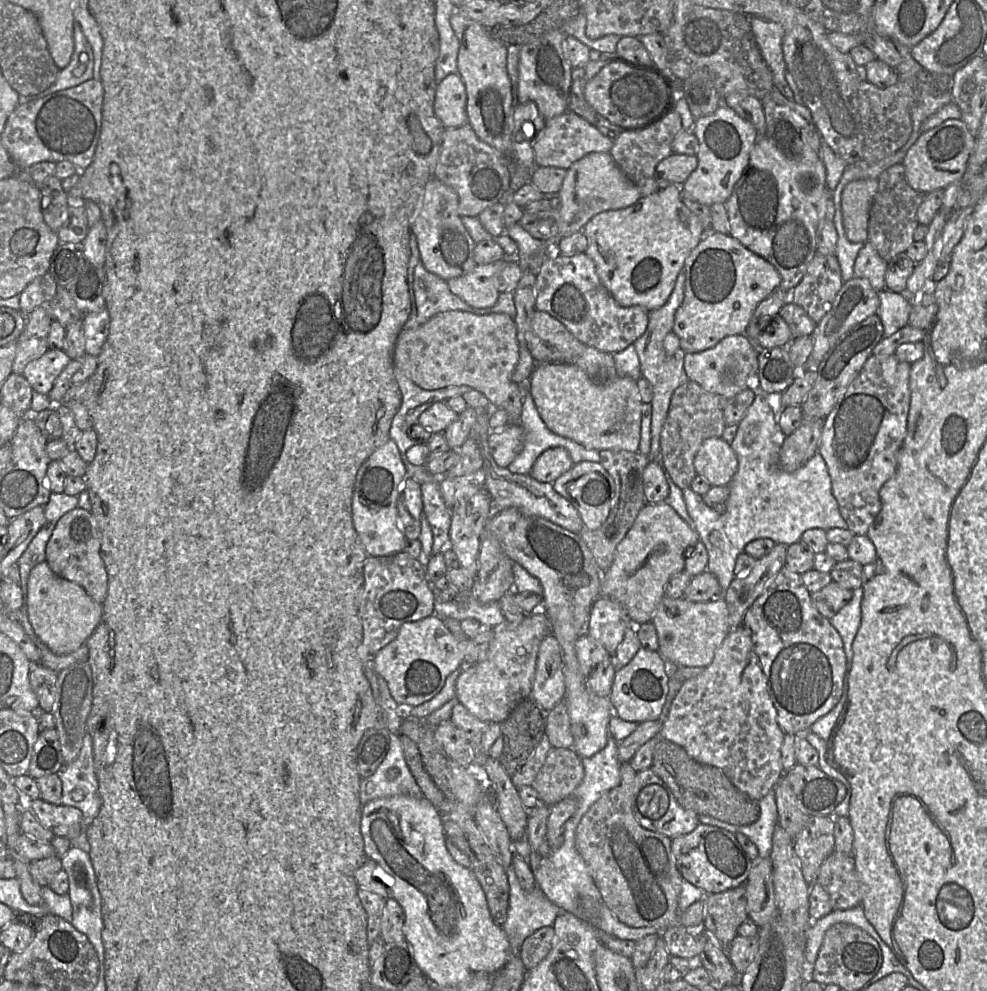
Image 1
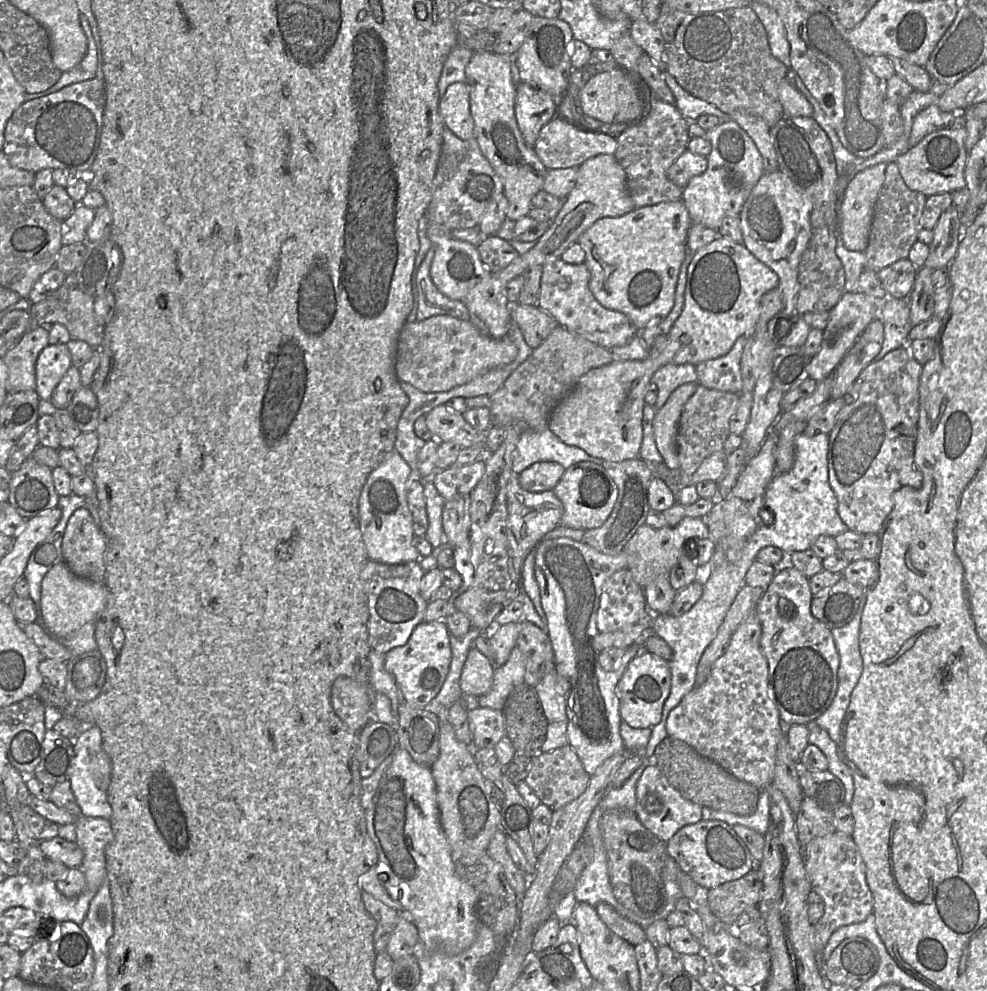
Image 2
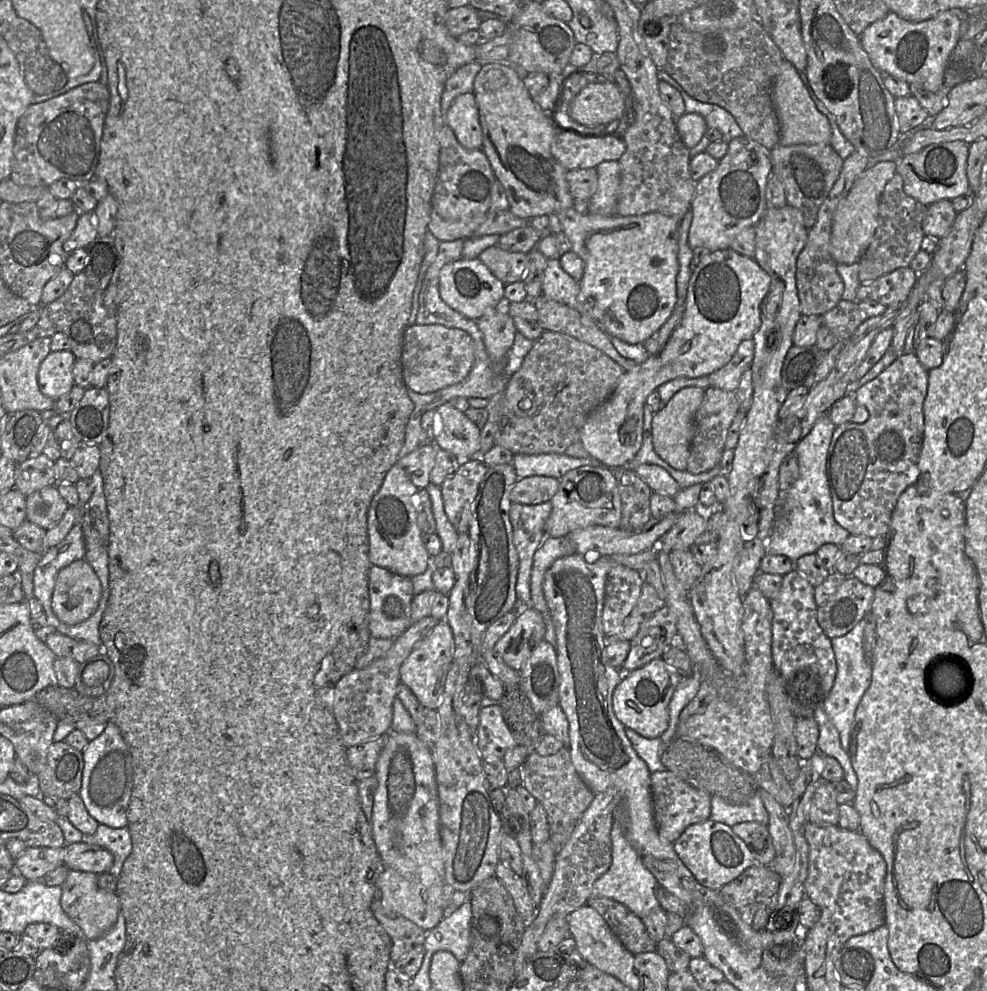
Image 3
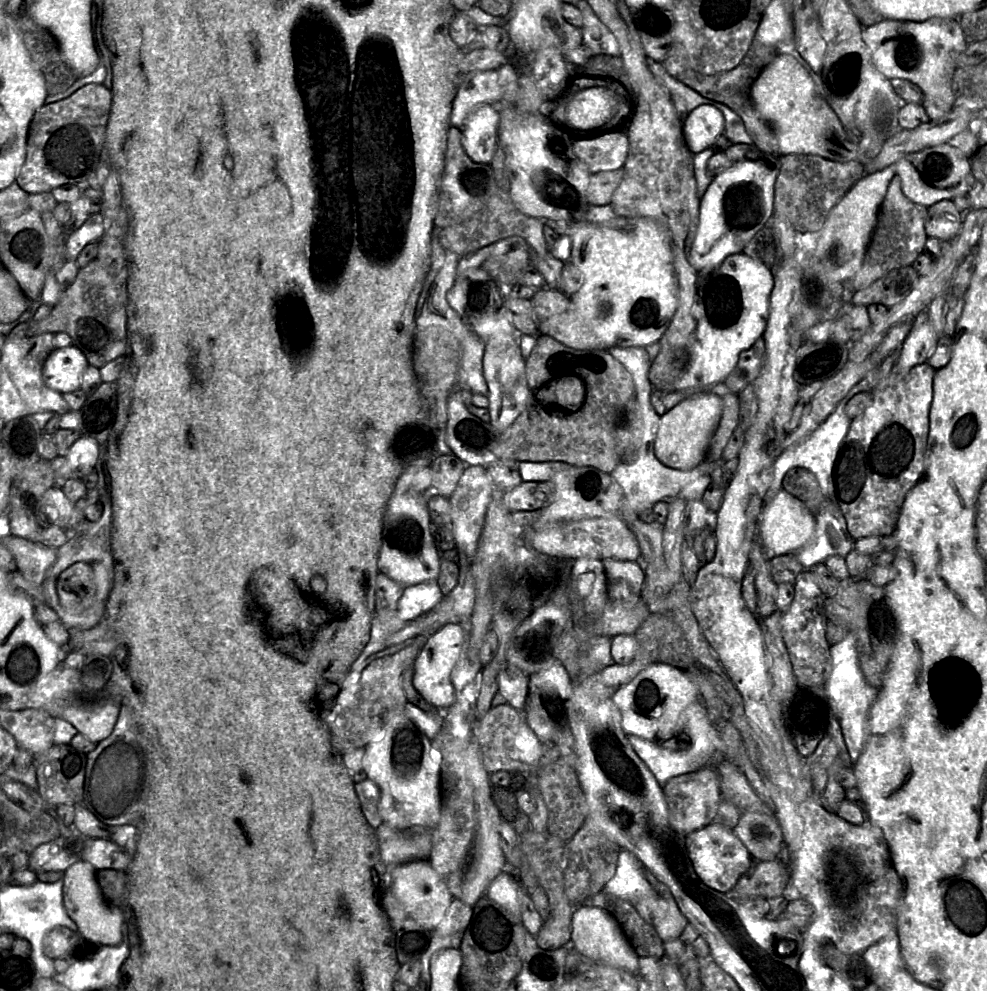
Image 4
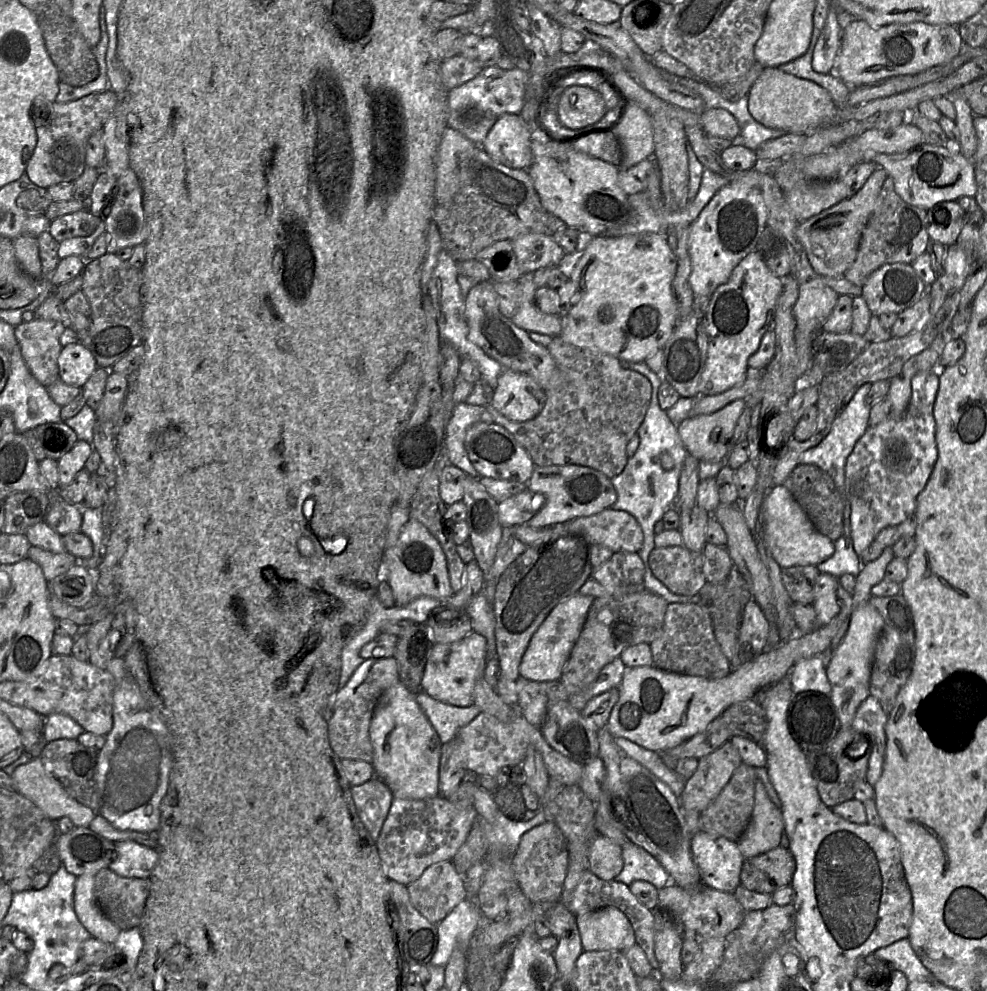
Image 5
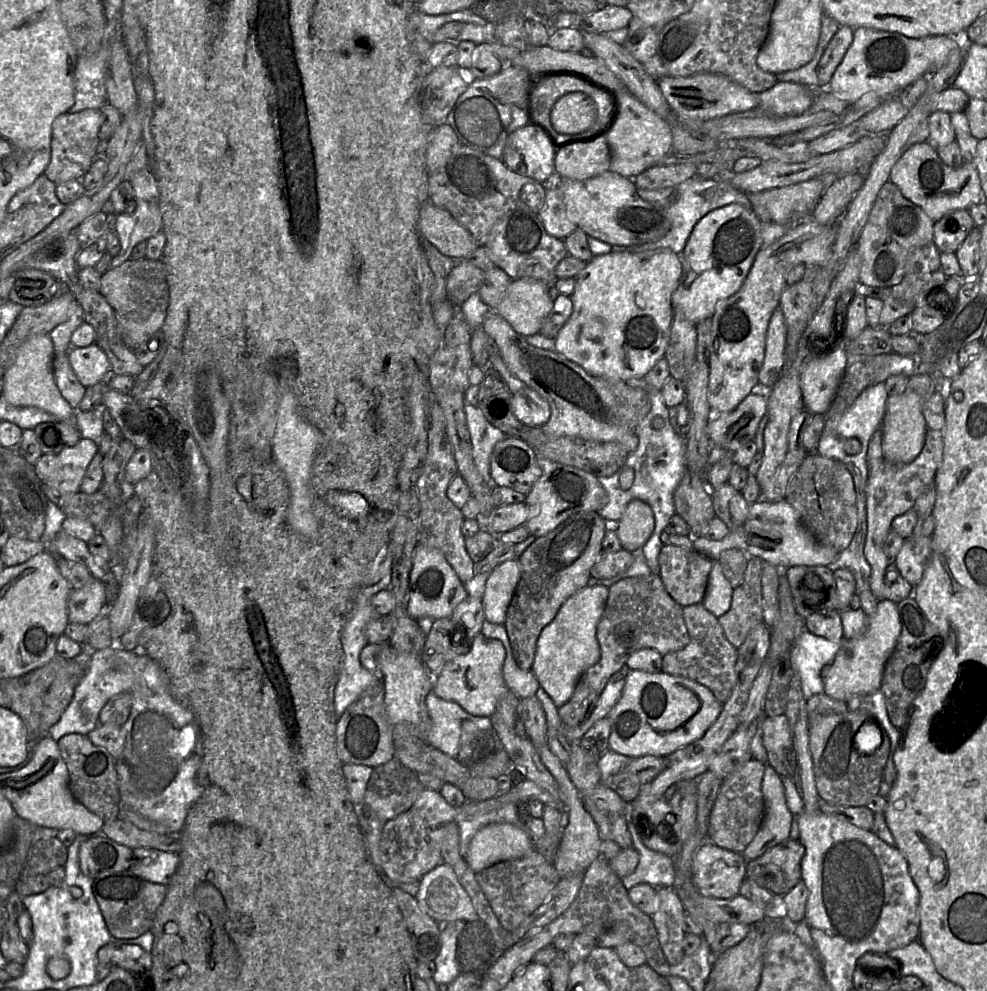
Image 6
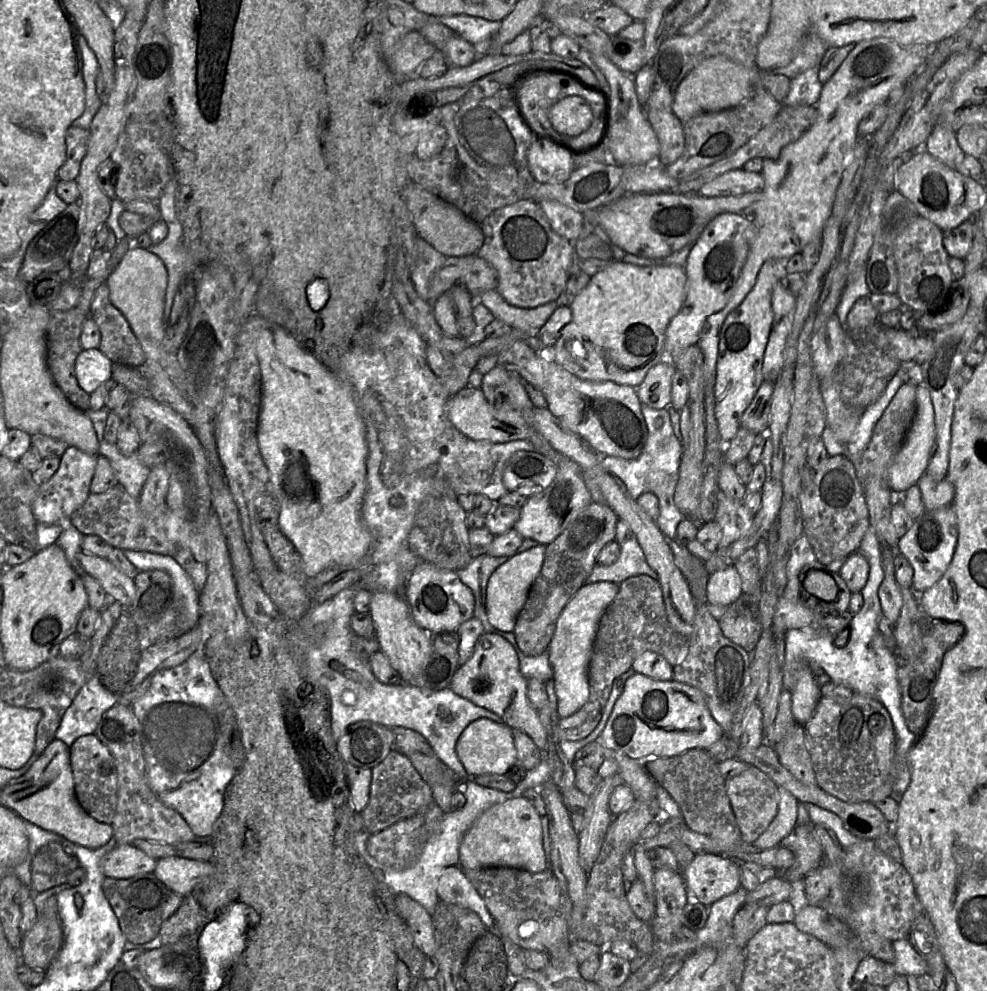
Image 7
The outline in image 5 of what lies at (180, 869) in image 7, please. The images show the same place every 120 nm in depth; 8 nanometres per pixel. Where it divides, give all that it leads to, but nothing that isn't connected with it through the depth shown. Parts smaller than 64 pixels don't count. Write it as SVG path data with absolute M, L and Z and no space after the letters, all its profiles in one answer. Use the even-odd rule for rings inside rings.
M131 840L114 842L115 856L109 865L113 872L131 878L149 878L159 860L156 848Z

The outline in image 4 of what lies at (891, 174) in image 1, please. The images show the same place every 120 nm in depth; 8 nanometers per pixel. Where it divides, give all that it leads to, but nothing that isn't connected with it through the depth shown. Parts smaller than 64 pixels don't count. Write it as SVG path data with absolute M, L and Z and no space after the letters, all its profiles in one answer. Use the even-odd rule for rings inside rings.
M897 174L894 175L878 209L873 234L862 264L851 279L854 291L868 287L893 269L912 266L922 253L928 238L924 226L926 216L927 207L907 198L902 191L900 177Z

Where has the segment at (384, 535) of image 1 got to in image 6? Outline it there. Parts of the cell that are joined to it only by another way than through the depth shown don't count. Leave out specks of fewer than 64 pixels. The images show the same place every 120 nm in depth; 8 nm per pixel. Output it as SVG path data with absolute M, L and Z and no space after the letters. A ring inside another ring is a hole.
M418 544L413 557L409 577L409 601L407 611L414 619L430 617L433 620L451 617L454 609L469 595L447 559L437 549Z

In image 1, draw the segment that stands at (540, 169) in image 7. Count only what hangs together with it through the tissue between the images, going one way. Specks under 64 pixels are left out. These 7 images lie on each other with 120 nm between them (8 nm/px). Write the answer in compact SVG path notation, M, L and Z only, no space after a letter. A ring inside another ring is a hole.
M458 73L448 74L436 85L434 113L445 128L467 124L467 93Z

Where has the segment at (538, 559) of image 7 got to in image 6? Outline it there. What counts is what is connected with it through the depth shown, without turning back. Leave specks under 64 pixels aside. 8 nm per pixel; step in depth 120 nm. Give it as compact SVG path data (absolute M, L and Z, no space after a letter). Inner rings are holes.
M517 558L506 561L493 570L486 582L482 598L486 620L504 625L520 575L520 563Z

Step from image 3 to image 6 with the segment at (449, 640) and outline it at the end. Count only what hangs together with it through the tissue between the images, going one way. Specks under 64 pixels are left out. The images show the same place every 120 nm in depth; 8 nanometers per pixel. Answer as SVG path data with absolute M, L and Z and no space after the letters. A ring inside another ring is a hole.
M479 633L473 639L471 649L467 654L457 656L444 665L440 674L434 678L432 691L442 699L458 703L468 712L477 716L490 717L508 687L503 676L505 658L506 650L500 640Z

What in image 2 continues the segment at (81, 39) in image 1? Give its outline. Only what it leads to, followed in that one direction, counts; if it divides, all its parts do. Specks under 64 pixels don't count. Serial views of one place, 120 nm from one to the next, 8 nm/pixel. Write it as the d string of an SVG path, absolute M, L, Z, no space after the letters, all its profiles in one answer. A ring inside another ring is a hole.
M83 29L83 32L84 32L84 34L85 34L85 36L86 36L86 38L87 38L87 52L86 52L84 58L82 59L82 61L81 61L76 67L74 67L73 69L71 69L71 70L69 70L69 71L67 71L67 72L63 72L63 73L61 74L60 79L57 81L57 83L54 84L54 85L53 85L51 88L49 88L48 90L46 90L46 91L44 91L44 92L39 92L39 93L33 93L33 94L26 93L26 95L25 95L25 100L26 100L26 101L30 101L30 100L33 100L33 99L36 99L36 98L39 98L39 97L43 97L43 96L46 96L46 95L55 93L55 92L61 90L62 88L64 88L64 87L66 87L66 86L69 86L69 85L71 85L71 84L74 84L74 83L79 83L79 82L82 82L82 81L86 81L86 80L95 78L95 76L96 76L96 71L97 71L97 66L98 66L98 53L97 53L96 42L94 41L93 38L88 38L88 36L87 36L86 32L84 31L84 29Z

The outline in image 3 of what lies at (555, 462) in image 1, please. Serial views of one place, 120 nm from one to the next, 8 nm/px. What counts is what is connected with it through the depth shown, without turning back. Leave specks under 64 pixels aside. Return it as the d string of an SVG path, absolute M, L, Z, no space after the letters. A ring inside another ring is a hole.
M529 476L519 478L511 493L511 503L536 505L551 501L559 486L559 479L550 476Z

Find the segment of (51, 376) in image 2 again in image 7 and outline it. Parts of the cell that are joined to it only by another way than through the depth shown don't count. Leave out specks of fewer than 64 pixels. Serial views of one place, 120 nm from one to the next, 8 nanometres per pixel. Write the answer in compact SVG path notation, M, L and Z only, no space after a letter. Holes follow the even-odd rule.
M100 349L82 350L76 358L75 375L79 386L88 394L112 380L112 361Z

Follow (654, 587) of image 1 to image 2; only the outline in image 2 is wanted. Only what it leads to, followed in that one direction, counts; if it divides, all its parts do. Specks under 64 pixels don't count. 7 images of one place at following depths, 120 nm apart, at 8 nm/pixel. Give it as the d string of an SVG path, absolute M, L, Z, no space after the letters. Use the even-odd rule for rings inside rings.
M686 517L673 527L655 528L644 523L631 540L625 545L621 553L625 553L629 563L627 569L631 572L635 582L643 589L655 578L668 575L678 562L687 545L692 539L708 537L707 524L704 517Z

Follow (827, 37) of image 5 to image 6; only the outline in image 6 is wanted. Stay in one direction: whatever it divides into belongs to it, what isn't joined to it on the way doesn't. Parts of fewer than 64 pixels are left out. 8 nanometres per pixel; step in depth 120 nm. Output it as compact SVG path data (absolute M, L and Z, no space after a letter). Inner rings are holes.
M840 26L817 65L819 87L827 87L853 42L854 29Z

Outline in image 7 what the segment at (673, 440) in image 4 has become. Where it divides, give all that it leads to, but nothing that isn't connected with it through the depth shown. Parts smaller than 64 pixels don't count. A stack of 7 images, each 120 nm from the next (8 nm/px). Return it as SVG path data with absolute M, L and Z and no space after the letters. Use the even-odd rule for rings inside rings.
M768 381L763 382L741 418L741 428L748 429L757 435L762 435L768 429L773 393L774 384Z

